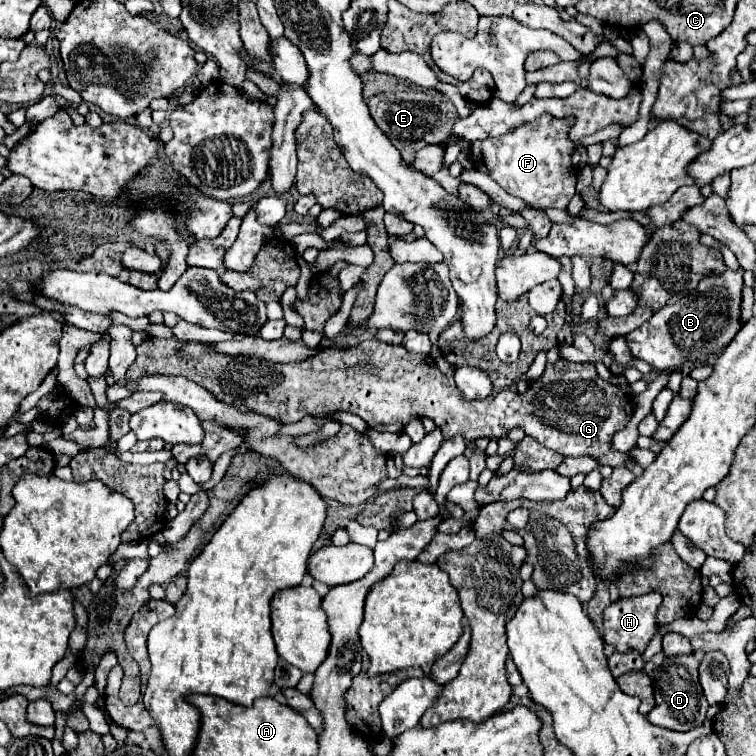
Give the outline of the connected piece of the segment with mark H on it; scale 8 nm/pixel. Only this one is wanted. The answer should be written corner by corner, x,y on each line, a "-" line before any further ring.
648,593
640,597
628,597
628,599
614,601
604,611
604,633
602,633
604,643
612,645
618,653
628,653
628,651
642,653
656,633
656,611
660,603
662,603
660,593

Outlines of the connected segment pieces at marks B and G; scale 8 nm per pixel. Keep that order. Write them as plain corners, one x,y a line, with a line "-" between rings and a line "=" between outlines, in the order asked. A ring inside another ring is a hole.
742,269
702,279
698,289
682,297
676,305
666,305
656,311
644,325
626,335
628,347
636,359
646,361
656,371
674,371
694,361
704,361
710,351
722,351
740,329
740,299
742,299
=
146,337
136,347
138,357
128,367
128,379
138,381
144,375
158,375
158,373
184,375
186,379
200,383
200,387
208,389
216,399
234,405
242,413
254,411
266,417
274,417
274,419
278,417
282,423
294,423
312,413
332,413
342,409
342,411
360,415
368,425
376,427
378,431
398,433
406,427
406,423
412,417
420,417
420,419
428,417
442,431
444,439
452,439
454,435
462,435
466,441
474,441
480,437
500,439
500,437
506,437
510,429
522,427
526,435
534,437
546,447
556,449
558,453
568,457
590,455
600,465
610,465
610,467
618,467
630,459
628,453
618,453
612,447
612,437
616,431
622,431
626,423
632,419
634,401
632,397
622,393
622,403
620,403
618,387
600,379
596,373
596,367
588,363
570,363
566,359
560,359
554,367
546,367
544,375
536,383
532,383
524,395
512,389
504,389
496,397
490,395
484,401
468,401
460,393
460,389
456,389
454,379
440,373
440,369
436,367
430,355
414,355
414,353
408,353
402,345
388,345
382,341
366,341
366,347
358,345
354,349
324,349
302,363
286,363
286,365
264,361
260,357
248,357
248,355
224,357
222,353
208,353
208,357
180,357
180,353
176,353
176,345
180,345
176,337
172,339

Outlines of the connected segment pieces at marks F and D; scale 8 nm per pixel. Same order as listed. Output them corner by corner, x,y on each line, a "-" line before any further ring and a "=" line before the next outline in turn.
552,115
538,117
528,125
518,125
512,133
504,137
492,137
476,141
470,145
472,161
478,171
492,177
506,193
522,199
534,209
566,209
576,193
578,169
570,163
570,155
576,149
568,139
570,123
566,119
556,119
=
690,653
684,657
666,657
664,663
652,671
656,697
654,709
648,713
648,721
652,725
660,725
672,731
690,731
704,723
708,703
698,683
698,665
700,661
694,657
694,653

